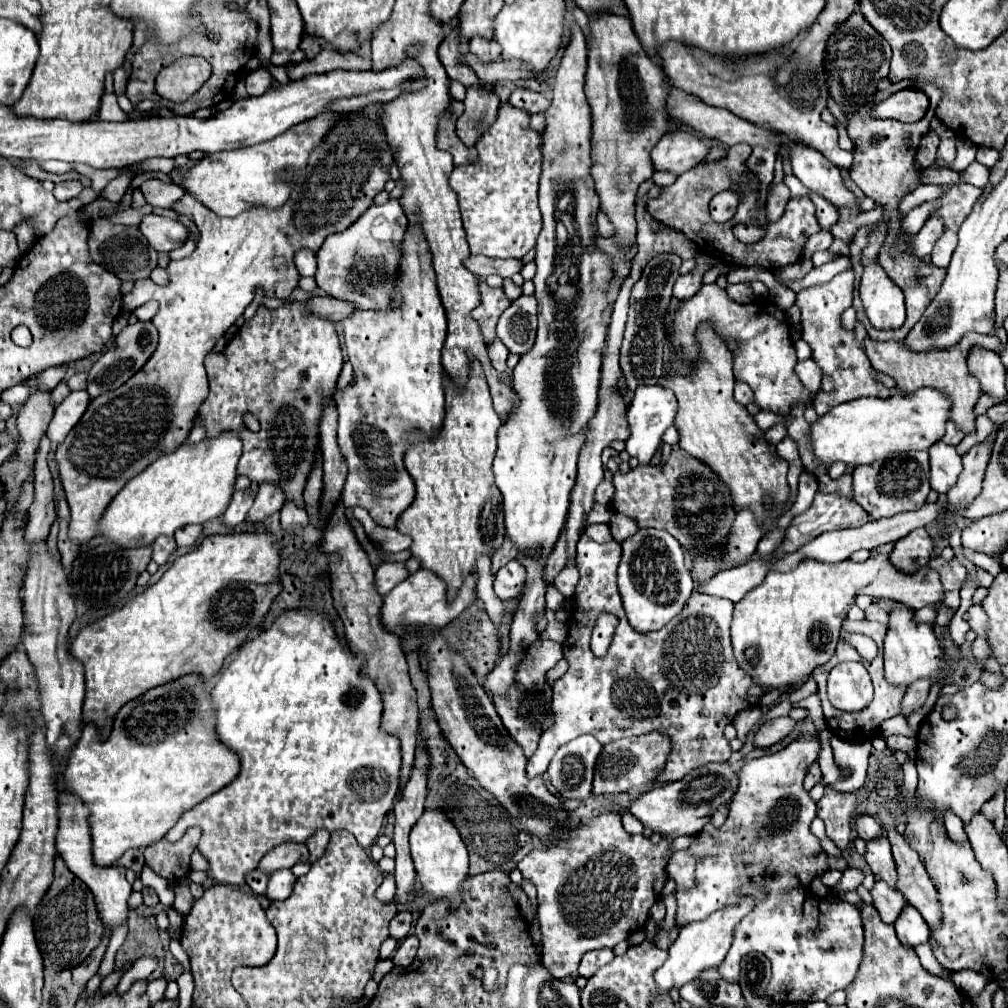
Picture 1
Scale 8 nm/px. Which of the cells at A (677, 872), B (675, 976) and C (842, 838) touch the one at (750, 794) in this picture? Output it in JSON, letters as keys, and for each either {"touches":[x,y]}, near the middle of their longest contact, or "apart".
{"A":{"touches":[694,872]},"B":{"touches":[734,933]},"C":{"touches":[817,811]}}

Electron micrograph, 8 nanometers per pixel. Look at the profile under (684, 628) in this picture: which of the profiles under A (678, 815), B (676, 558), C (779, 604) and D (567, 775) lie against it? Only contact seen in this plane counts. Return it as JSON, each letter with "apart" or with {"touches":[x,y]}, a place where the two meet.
{"A":{"touches":[690,772]},"B":{"touches":[624,608]},"C":{"touches":[736,658]},"D":{"touches":[572,740]}}

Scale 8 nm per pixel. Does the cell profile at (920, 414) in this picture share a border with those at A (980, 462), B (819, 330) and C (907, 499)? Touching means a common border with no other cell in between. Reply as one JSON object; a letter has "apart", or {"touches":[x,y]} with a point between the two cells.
{"A":"apart","B":{"touches":[853,399]},"C":{"touches":[890,453]}}

